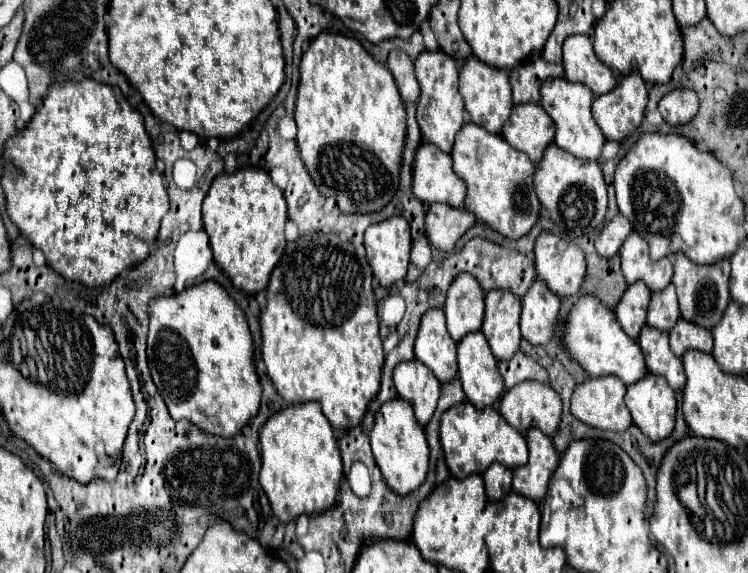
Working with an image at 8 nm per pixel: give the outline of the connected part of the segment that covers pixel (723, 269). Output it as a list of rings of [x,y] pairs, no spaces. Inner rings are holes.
[[[675,252],[671,256],[673,260],[673,284],[677,288],[677,298],[679,298],[679,310],[685,320],[691,320],[703,328],[711,328],[719,322],[719,316],[723,316],[723,310],[727,308],[729,302],[729,272],[731,272],[731,262],[729,258],[717,260],[709,266],[701,266],[691,262],[683,252]]]

